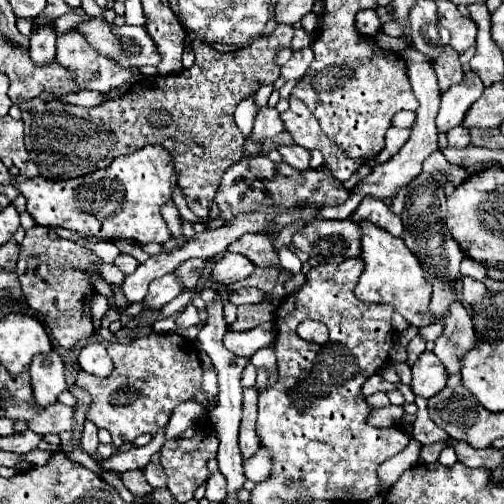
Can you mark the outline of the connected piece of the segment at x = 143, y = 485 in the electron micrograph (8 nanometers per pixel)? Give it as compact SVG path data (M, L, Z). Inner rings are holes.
M127 470L121 474L121 480L123 484L135 494L135 496L147 496L151 494L151 486L147 484L145 476L143 476L143 470Z

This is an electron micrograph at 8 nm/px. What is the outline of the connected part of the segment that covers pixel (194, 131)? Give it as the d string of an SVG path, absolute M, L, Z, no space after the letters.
M285 24L277 26L277 32L261 36L235 52L217 52L201 40L193 40L195 64L189 70L143 78L119 100L95 108L65 104L59 96L49 94L27 100L21 104L27 150L43 176L67 180L105 168L117 156L131 154L145 144L161 144L173 154L175 164L181 164L177 180L189 208L201 220L207 220L225 168L243 158L245 136L239 132L233 112L257 88L279 78L275 56L279 48L289 48L291 40L293 28Z

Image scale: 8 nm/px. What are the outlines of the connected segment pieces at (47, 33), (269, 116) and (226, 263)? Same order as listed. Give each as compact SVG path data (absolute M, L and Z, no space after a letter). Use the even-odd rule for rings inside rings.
M51 24L43 26L37 34L31 36L29 56L31 56L33 64L51 64L55 60L55 40L57 40L57 36L55 36Z
M261 108L255 116L255 128L253 128L253 140L263 146L265 138L279 136L283 132L283 122L279 118L279 112L275 108Z
M225 252L225 256L213 266L213 280L221 284L233 284L249 278L253 272L255 272L255 264L251 260L245 260L245 256L241 254Z

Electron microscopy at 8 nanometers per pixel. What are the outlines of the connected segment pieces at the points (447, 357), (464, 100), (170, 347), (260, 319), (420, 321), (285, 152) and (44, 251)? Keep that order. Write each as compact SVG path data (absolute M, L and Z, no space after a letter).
M455 302L451 304L449 316L443 320L445 330L443 334L435 340L435 356L443 362L447 374L457 374L459 372L459 360L463 358L463 354L473 348L477 336L473 332L473 322L471 316L467 314L467 310L463 308L463 304Z
M469 70L465 72L463 80L451 86L447 92L441 94L441 106L437 112L437 132L447 132L463 122L465 112L469 106L483 94L481 78Z
M153 332L129 344L111 344L109 356L113 358L115 368L107 378L89 376L89 372L81 370L77 374L77 386L91 396L85 420L93 422L97 428L109 430L115 448L133 442L141 434L153 436L159 428L167 426L175 406L191 398L195 398L203 408L213 408L215 404L203 392L203 368L193 340L175 332Z
M263 300L259 304L241 304L237 306L237 320L229 326L231 332L245 332L253 330L255 326L261 326L263 322L269 322L275 318L277 306L271 300Z
M357 222L361 230L361 258L365 262L363 274L357 282L355 296L361 302L383 302L391 304L405 320L409 320L413 326L427 326L433 320L429 320L429 300L431 300L431 288L423 278L423 268L415 254L403 244L401 238L389 236L383 228L377 228L369 222Z
M281 146L279 152L283 156L283 162L287 162L293 168L297 168L299 172L311 170L311 166L309 166L309 160L311 160L309 150L305 150L301 146Z
M35 224L27 230L21 246L21 256L17 262L17 276L21 282L21 290L27 296L29 308L49 326L53 340L63 348L73 348L85 342L93 334L93 316L91 302L95 292L95 284L91 280L91 272L99 274L99 256L87 246L79 246L77 242L65 238L51 238L49 228Z

